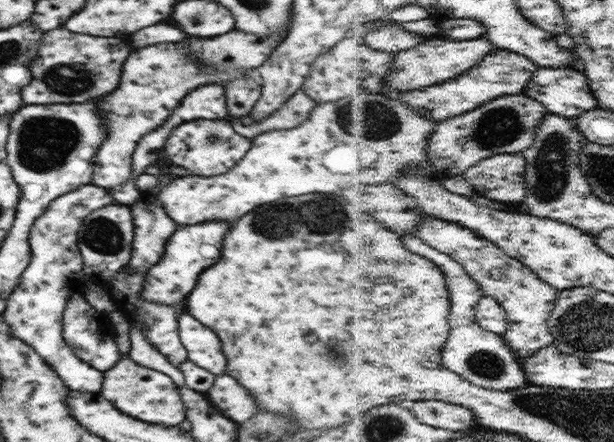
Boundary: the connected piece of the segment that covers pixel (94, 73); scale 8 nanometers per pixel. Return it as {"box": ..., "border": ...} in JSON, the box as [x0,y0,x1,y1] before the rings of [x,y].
{"box":[21,26,130,105],"border":[[[63,26],[44,32],[35,58],[30,62],[31,82],[21,89],[25,105],[82,103],[103,97],[118,87],[124,62],[130,55],[126,37],[77,34]]]}

